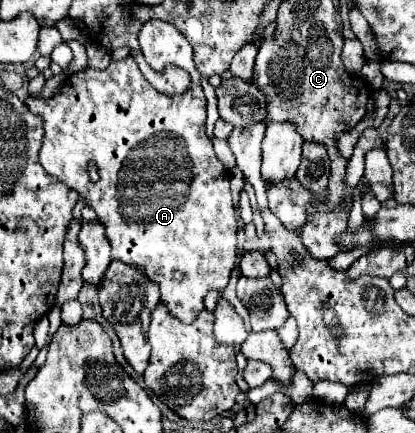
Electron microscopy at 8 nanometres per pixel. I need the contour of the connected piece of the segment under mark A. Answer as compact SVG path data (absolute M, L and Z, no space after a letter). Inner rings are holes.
M154 19L154 21L148 21L142 31L140 31L140 47L142 47L142 53L148 61L150 67L154 69L164 69L168 63L172 65L178 65L182 69L186 70L190 79L192 79L192 85L186 93L182 95L162 95L160 91L154 91L154 87L150 87L150 83L146 83L144 75L138 71L138 65L134 63L134 59L126 57L122 61L112 61L106 69L102 71L96 71L96 69L84 69L80 73L74 73L70 75L66 81L64 81L64 87L60 89L58 95L50 97L50 99L32 99L28 97L26 99L26 107L34 113L34 115L40 115L44 119L44 143L42 143L42 149L40 149L40 163L42 167L56 179L60 179L62 183L66 183L68 187L76 189L86 201L88 205L98 213L98 219L104 223L106 227L106 237L112 245L112 259L120 259L120 261L126 261L126 265L132 265L132 267L138 267L142 269L142 273L146 277L150 277L150 281L154 281L158 287L160 287L160 301L170 309L170 313L174 317L178 317L182 323L190 325L196 321L198 313L204 309L204 295L210 291L210 289L216 289L216 291L222 291L226 285L228 285L228 279L230 279L230 271L234 267L234 261L236 261L236 217L234 217L234 203L232 203L232 193L230 193L230 173L226 171L226 167L218 161L218 157L214 155L214 149L212 149L212 141L210 137L206 135L206 97L204 97L204 91L200 87L200 73L195 67L192 61L193 49L190 43L170 25L170 23L164 23L160 19ZM90 163L96 165L96 171L100 175L100 179L96 183L92 183L88 177L86 177L86 171L90 167Z

